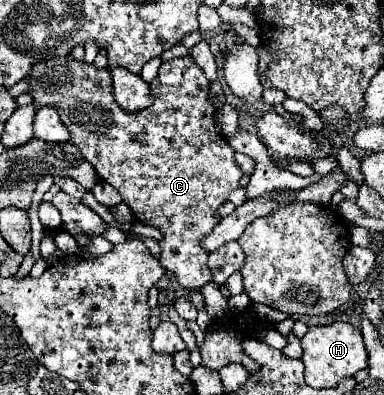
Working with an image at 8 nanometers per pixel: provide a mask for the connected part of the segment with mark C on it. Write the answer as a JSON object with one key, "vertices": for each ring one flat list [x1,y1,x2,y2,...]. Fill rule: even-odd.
{"vertices":[[67,55,67,57,63,57,63,59,47,59,47,61,35,63,35,67,33,67,33,71,31,71,31,77,27,77,27,79,31,81,29,93,33,95,35,107,43,107,43,105,55,107,55,109,59,111,59,115,61,115,63,125,65,125,65,127,69,129,69,133,71,133,71,143,77,145,79,151,83,153,83,157,95,167,99,179,105,181,105,183,109,183,109,185,123,197,125,205,129,205,129,209,133,211,133,215,135,215,139,221,143,221,143,223,147,223,147,225,151,225,151,227,157,227,157,229,161,231,163,237,157,241,157,243,159,243,159,249,161,249,161,255,159,255,161,267,163,267,167,273,171,273,171,275,177,279,177,283,179,283,183,289,187,289,187,291,197,291,201,285,205,285,207,281,211,281,211,279,213,279,213,277,211,277,213,273,211,273,211,269,207,267,209,251,205,251,205,249,201,247,201,241,203,241,203,239,215,229,215,225,219,223,219,219,221,219,221,217,219,217,219,207,227,201,227,195,233,193,233,191,239,187,239,179,241,179,243,171,241,171,241,167,239,167,239,165,235,163,235,159,233,159,233,153,235,153,235,151,233,151,231,145,223,139,223,135,217,131,215,107,211,105,211,95,209,95,209,81,205,79,203,69,193,61,193,57,187,55,187,57,181,57,181,59,173,59,173,61,163,63,161,69,159,69,159,73,157,73,157,77,153,79,153,89,151,89,153,103,151,103,151,107,145,107,145,109,139,109,139,111,125,111,125,109,121,109,121,107,117,105,117,101,113,99,111,75,109,75,107,69,95,69,93,65,87,65,85,61,73,61,71,55]]}

